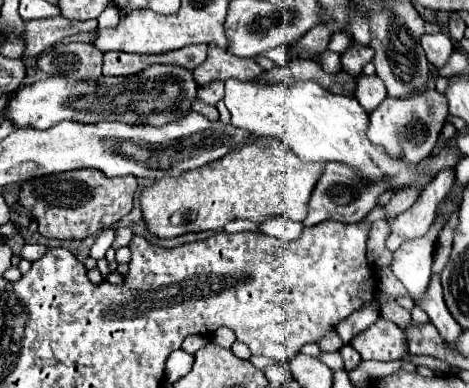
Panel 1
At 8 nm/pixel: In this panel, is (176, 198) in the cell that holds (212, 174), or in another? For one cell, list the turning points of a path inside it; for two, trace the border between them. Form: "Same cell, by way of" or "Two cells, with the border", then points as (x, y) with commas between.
Same cell, by way of (194, 191)

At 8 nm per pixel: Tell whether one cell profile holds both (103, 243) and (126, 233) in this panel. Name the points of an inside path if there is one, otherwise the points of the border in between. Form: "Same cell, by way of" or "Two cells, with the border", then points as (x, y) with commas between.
Two cells, with the border (112, 247), (112, 242), (114, 242), (114, 234), (116, 234), (116, 228)

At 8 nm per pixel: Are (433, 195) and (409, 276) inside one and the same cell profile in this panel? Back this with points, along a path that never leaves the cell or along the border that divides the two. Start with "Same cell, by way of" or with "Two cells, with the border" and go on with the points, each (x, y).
Two cells, with the border (393, 253), (402, 244), (404, 244), (404, 242), (414, 240), (414, 238), (421, 238), (422, 236), (425, 236), (437, 219)

